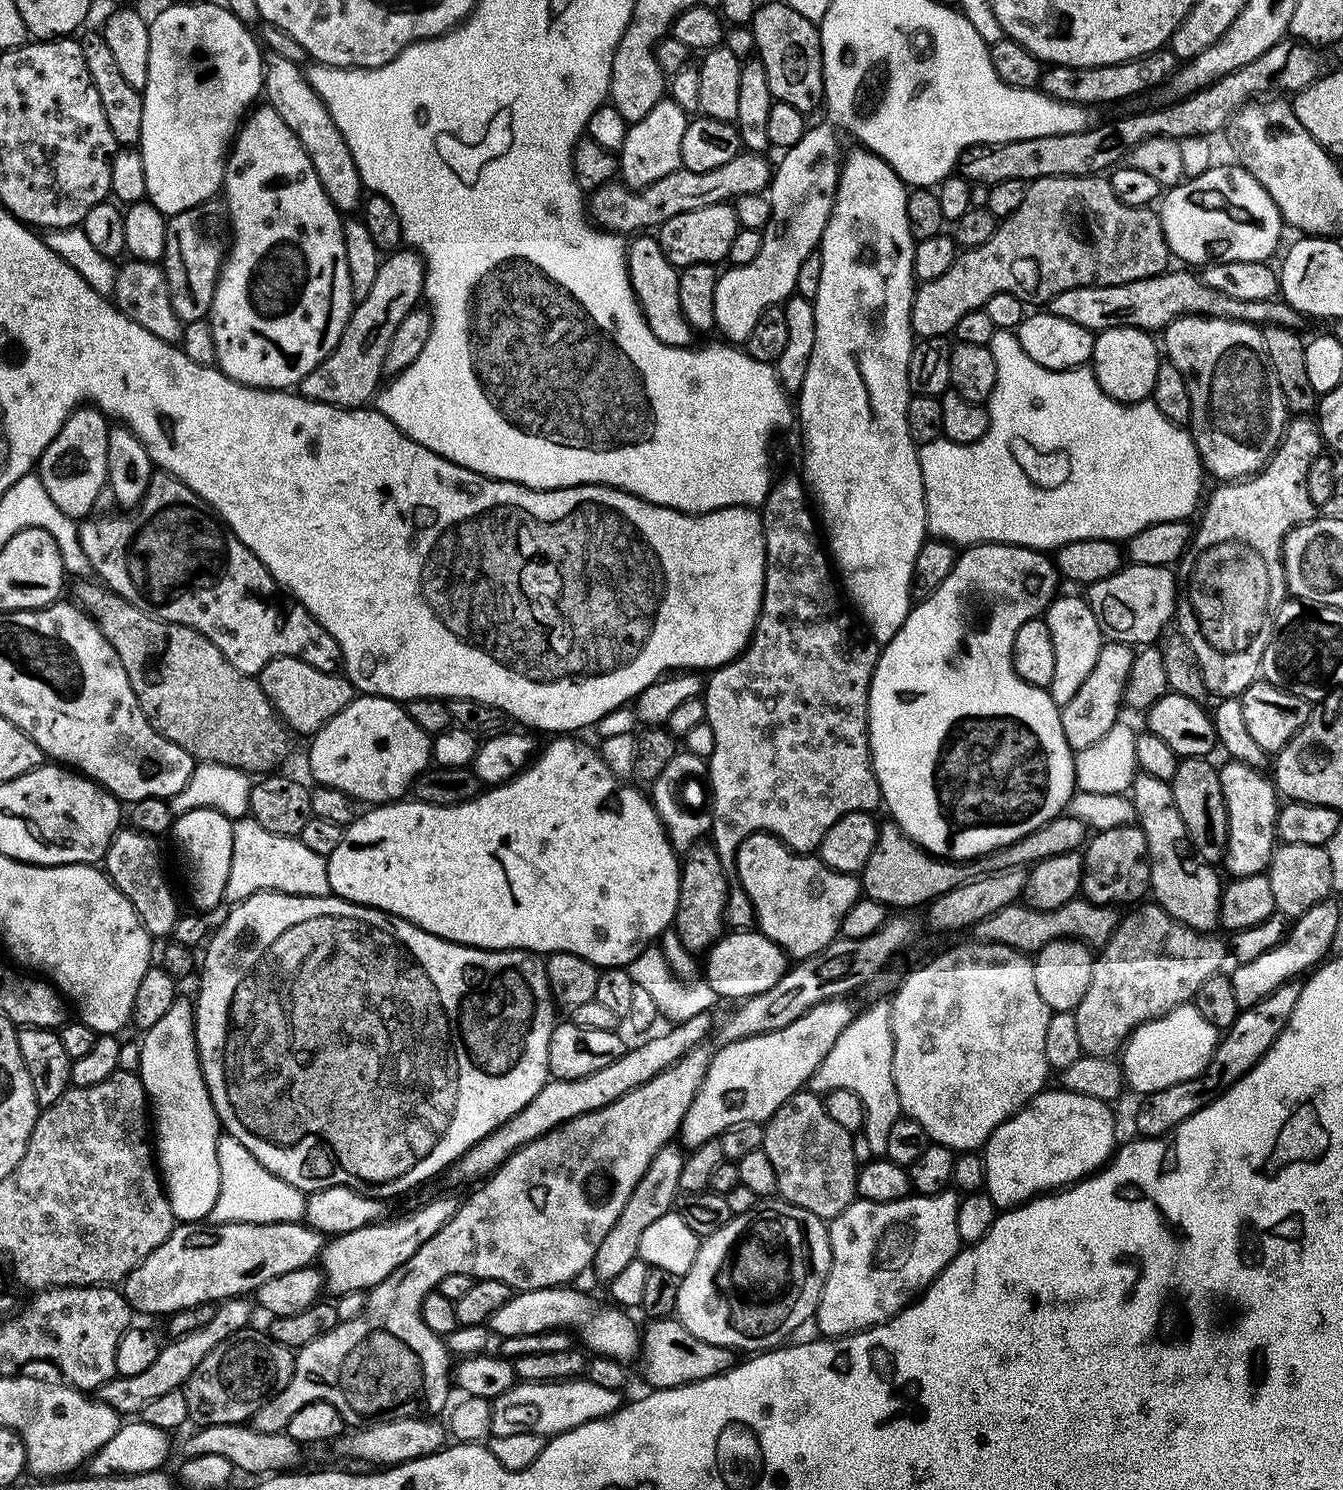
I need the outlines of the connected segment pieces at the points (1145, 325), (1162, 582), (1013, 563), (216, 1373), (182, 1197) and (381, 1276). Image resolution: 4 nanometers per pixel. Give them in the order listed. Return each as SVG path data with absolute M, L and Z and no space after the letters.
M1175 270L1118 286L1074 286L1074 290L1062 290L1062 294L1047 301L1046 308L1058 318L1078 322L1078 326L1088 328L1094 334L1111 328L1140 328L1156 334L1180 316L1225 316L1228 320L1244 320L1257 326L1279 324L1293 330L1299 329L1302 323L1300 313L1286 303L1275 299L1241 302L1228 294L1218 294L1218 290L1210 290L1199 275L1191 276L1188 272Z
M1134 563L1086 588L1086 599L1090 610L1094 610L1094 618L1098 618L1100 631L1109 641L1133 646L1151 645L1161 639L1162 633L1169 627L1167 624L1173 623L1177 595L1178 576L1171 567Z
M973 544L965 547L957 555L954 570L924 600L919 601L909 611L906 622L889 644L883 645L880 660L874 670L872 685L868 691L868 741L872 747L872 769L876 771L876 781L880 783L883 807L888 807L891 819L921 848L934 856L950 860L973 860L975 856L985 856L999 848L1026 838L1038 826L1050 822L1061 815L1076 787L1076 758L1072 748L1062 734L1060 708L1052 701L1047 690L1036 688L1016 673L1012 665L1012 647L1018 630L1027 620L1037 619L1052 603L1057 595L1058 573L1051 555L1035 548L1020 548L1017 544Z
M267 1331L235 1332L198 1362L198 1370L184 1383L188 1415L197 1425L242 1424L270 1398L274 1398L290 1382L294 1363L293 1349L279 1344Z
M178 998L165 1016L150 1030L143 1033L139 1041L141 1064L138 1071L141 1082L148 1092L150 1116L154 1121L154 1152L158 1157L158 1171L162 1177L164 1190L168 1194L173 1217L180 1222L200 1222L211 1217L212 1207L220 1189L218 1170L218 1142L222 1135L220 1119L212 1105L208 1087L202 1074L200 1055L196 1049L196 1017L191 1003Z
M436 1196L429 1204L397 1220L388 1218L383 1222L362 1226L362 1230L350 1230L341 1236L331 1237L321 1248L318 1257L318 1267L324 1273L327 1291L336 1292L337 1297L342 1297L348 1292L364 1292L376 1288L383 1280L390 1278L398 1266L414 1258L414 1254L418 1254L418 1250L426 1246L426 1242L430 1242L430 1238L434 1238L434 1234L438 1234L446 1222L450 1222L457 1207L458 1200L454 1197Z

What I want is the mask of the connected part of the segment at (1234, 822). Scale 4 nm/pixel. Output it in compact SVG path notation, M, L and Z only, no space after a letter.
M1225 762L1218 770L1223 800L1227 804L1228 838L1222 864L1234 878L1261 875L1267 869L1276 845L1278 793L1273 781L1269 777L1267 779L1263 771L1242 762Z

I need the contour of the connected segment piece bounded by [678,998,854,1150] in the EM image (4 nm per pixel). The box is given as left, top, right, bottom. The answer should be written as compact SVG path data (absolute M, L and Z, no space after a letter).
M847 999L829 1000L827 1004L819 1004L810 1009L802 1018L790 1022L790 1026L782 1026L782 1030L767 1032L761 1036L748 1036L744 1040L735 1040L733 1044L724 1044L715 1049L710 1066L706 1070L706 1078L694 1094L694 1102L690 1102L690 1110L686 1110L686 1118L682 1122L678 1136L685 1149L691 1150L702 1146L702 1142L710 1142L723 1135L725 1131L739 1124L761 1124L773 1116L795 1092L801 1091L811 1081L818 1070L822 1058L830 1054L830 1046L838 1042L842 1030L850 1026L854 1009L848 1005Z

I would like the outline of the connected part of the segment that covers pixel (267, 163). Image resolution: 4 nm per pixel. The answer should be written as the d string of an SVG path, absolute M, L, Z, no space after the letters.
M267 106L253 107L247 113L246 119L241 123L230 145L224 165L222 203L226 209L227 223L230 225L230 243L226 248L224 265L220 268L220 277L216 279L210 313L216 351L215 367L225 372L231 380L236 380L251 388L291 389L299 385L300 380L306 378L306 374L310 374L310 370L317 368L332 353L354 307L350 274L346 266L346 246L341 213L337 212L336 207L330 202L326 190L322 190L322 182L318 182L318 174L314 174L314 166L302 142L298 142L294 130L290 130L290 126L286 126L286 122L278 118L275 110Z

